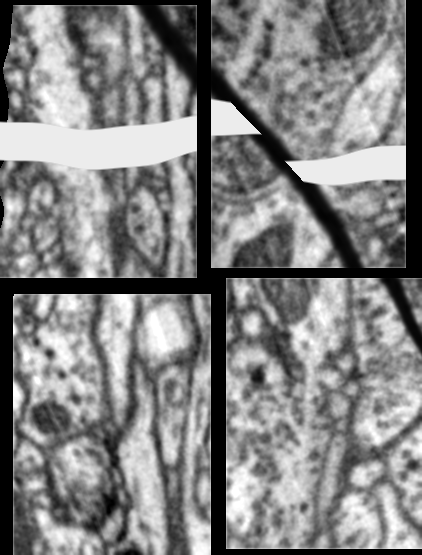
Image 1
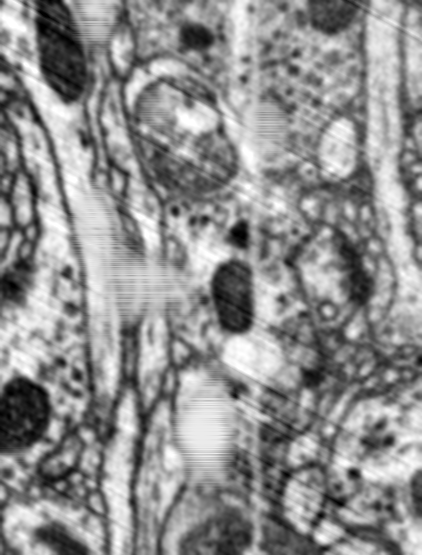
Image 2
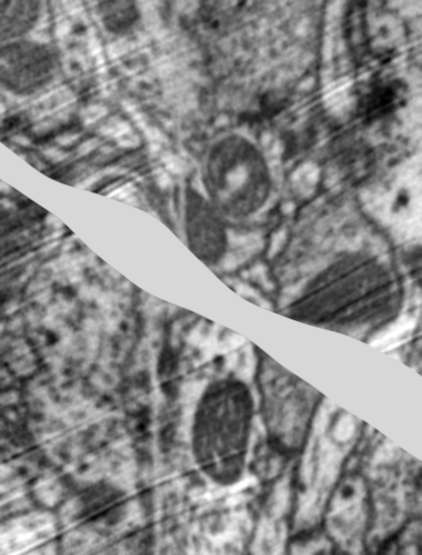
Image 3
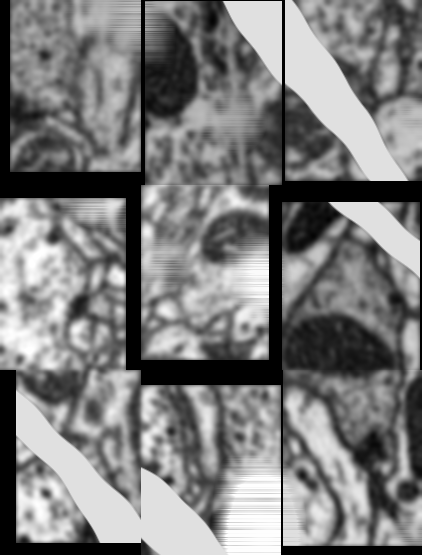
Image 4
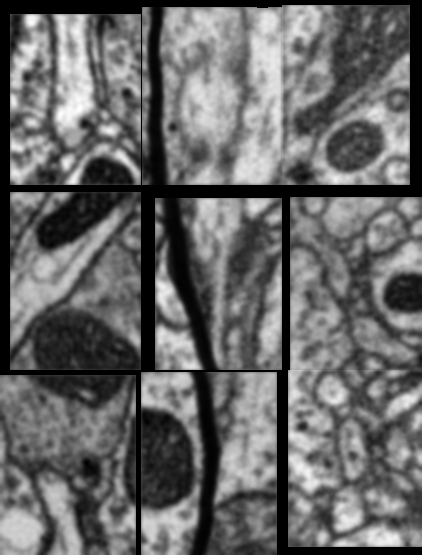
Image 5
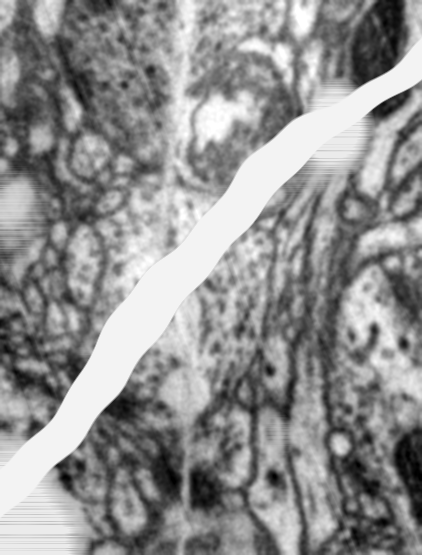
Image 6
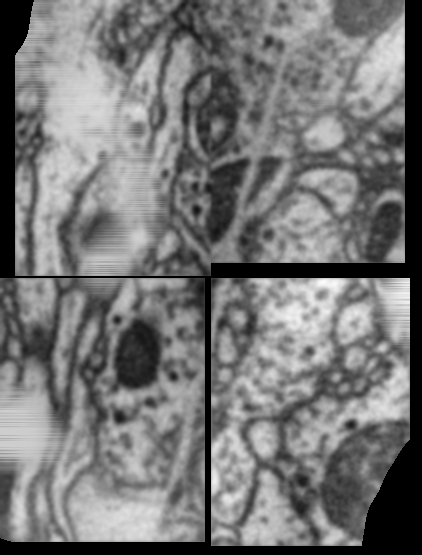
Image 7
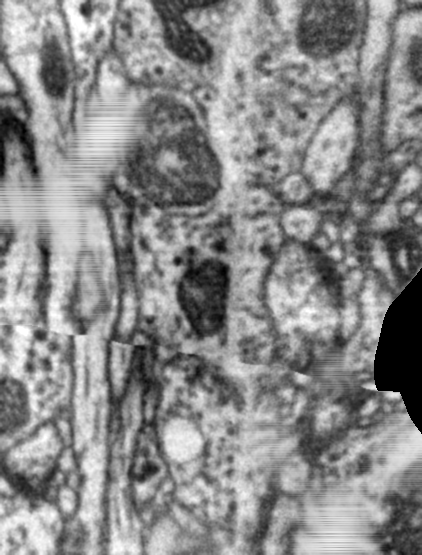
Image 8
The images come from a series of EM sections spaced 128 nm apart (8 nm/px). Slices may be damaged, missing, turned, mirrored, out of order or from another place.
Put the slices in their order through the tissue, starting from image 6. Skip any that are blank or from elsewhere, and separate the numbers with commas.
6, 2, 8, 1, 7, 3, 4, 5

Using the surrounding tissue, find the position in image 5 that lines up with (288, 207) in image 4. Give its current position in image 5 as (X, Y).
(54, 202)

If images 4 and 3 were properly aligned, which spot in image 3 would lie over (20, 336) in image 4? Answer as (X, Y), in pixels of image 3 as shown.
(90, 363)

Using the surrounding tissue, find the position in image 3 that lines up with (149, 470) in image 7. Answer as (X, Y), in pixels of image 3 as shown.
(179, 542)

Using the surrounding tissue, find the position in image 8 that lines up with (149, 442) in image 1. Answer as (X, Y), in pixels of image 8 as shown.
(92, 408)

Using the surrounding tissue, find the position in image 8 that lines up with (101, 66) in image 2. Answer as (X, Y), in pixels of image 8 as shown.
(94, 69)

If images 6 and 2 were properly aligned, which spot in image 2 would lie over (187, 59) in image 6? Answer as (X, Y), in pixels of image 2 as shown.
(242, 64)

